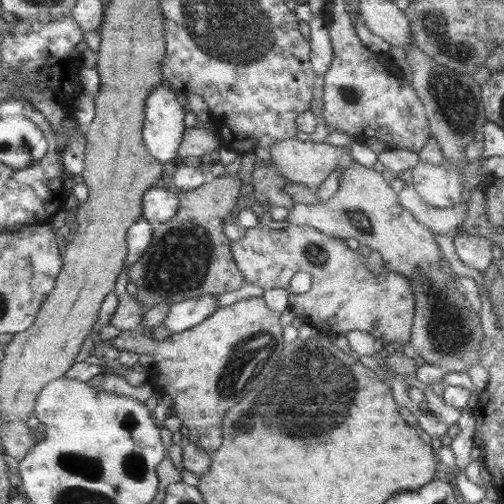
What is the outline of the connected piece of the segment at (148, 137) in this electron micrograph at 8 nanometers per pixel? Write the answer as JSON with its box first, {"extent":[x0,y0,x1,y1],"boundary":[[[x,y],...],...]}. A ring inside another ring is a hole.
{"extent":[144,83,187,165],"boundary":[[[163,83],[149,95],[147,105],[145,105],[147,106],[144,123],[145,147],[148,148],[148,152],[153,158],[159,160],[161,165],[167,164],[173,159],[178,161],[181,143],[184,141],[185,130],[187,130],[185,128],[187,109],[177,102],[177,93],[178,91],[170,85]]]}

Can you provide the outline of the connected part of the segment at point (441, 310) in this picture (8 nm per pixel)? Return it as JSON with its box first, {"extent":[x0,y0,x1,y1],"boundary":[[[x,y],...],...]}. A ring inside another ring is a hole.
{"extent":[285,160,484,373],"boundary":[[[351,160],[345,171],[339,177],[337,192],[326,200],[317,200],[313,204],[294,205],[288,209],[285,221],[291,225],[309,226],[313,229],[339,239],[355,239],[359,245],[376,250],[383,259],[383,266],[402,274],[412,290],[415,312],[412,316],[412,327],[407,349],[421,363],[441,368],[444,372],[467,373],[469,366],[480,362],[479,349],[484,337],[480,327],[479,315],[471,310],[469,302],[462,292],[454,285],[453,275],[443,273],[441,268],[442,252],[433,242],[431,232],[415,221],[411,213],[405,210],[397,200],[397,195],[389,187],[380,169],[369,170]]]}

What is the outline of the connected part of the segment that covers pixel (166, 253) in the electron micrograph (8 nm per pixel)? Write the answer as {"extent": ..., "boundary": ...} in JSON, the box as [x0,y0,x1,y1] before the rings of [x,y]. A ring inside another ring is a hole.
{"extent":[130,175,245,309],"boundary":[[[235,175],[205,179],[201,186],[180,191],[180,209],[170,222],[156,225],[152,244],[145,258],[130,269],[130,280],[137,288],[135,298],[146,309],[167,301],[178,303],[205,293],[218,295],[237,290],[245,280],[231,255],[231,243],[224,235],[225,218],[237,210],[240,181]]]}

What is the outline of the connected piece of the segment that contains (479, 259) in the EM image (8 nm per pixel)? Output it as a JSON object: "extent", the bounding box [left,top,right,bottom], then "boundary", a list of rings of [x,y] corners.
{"extent":[451,234,501,274],"boundary":[[[451,234],[455,254],[467,266],[473,267],[479,274],[491,264],[491,259],[501,258],[499,249],[491,240],[480,236]]]}

